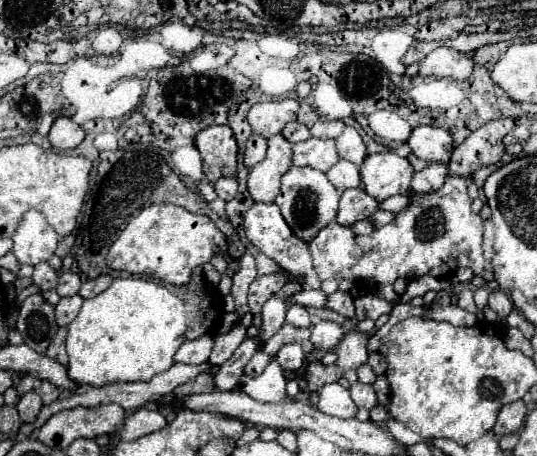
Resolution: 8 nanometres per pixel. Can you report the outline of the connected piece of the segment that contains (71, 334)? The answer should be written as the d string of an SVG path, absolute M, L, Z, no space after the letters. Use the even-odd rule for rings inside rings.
M140 277L116 279L104 293L86 299L78 317L68 325L68 377L94 387L120 381L150 381L174 365L174 353L184 341L184 331L184 303L164 285Z

